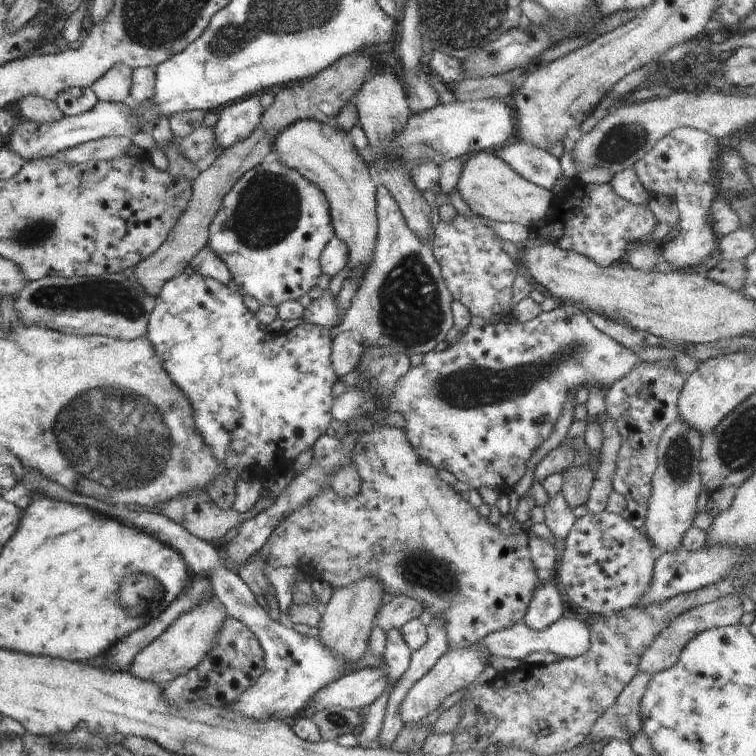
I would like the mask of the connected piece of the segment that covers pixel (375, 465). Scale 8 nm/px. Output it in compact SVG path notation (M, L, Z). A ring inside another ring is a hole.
M378 408L374 412L368 410L368 414L356 416L350 422L344 425L347 428L346 434L350 434L352 430L358 432L358 440L354 442L354 448L350 450L351 462L361 470L362 482L358 494L350 496L350 498L340 498L330 485L326 486L316 498L312 498L306 506L294 510L292 514L288 514L284 520L280 520L280 524L272 530L268 542L256 553L256 556L262 558L268 565L276 567L291 566L308 566L314 568L314 580L326 580L332 587L350 586L354 582L362 580L362 578L376 578L382 586L384 592L388 592L393 596L409 596L418 600L424 610L428 611L434 618L440 618L446 630L446 636L449 640L449 646L458 646L458 648L468 648L470 644L480 641L488 634L522 623L524 615L528 610L528 604L534 596L534 588L540 584L542 574L534 568L532 560L530 560L529 538L527 532L520 531L519 534L509 534L506 536L498 525L491 524L486 517L480 516L478 508L470 504L469 500L462 497L460 492L456 492L452 486L446 484L438 476L438 470L426 462L424 458L420 458L414 448L410 446L410 442L406 440L406 434L403 429L394 426L388 426L384 422L386 418L384 408Z

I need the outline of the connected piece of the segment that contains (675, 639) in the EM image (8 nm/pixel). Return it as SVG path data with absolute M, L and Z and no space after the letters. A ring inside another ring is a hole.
M738 594L719 597L718 600L703 604L702 606L697 606L696 608L691 608L680 614L678 618L671 620L670 624L659 632L659 635L654 639L654 642L643 650L640 664L638 664L639 672L648 672L648 674L652 675L662 672L678 662L678 657L682 652L682 649L690 640L692 640L693 636L708 629L740 623L740 618L742 618L744 613L741 597L742 596L739 596Z

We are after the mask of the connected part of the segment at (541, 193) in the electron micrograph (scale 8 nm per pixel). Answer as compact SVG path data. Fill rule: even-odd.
M482 151L467 158L464 170L458 178L456 192L474 214L487 220L522 224L528 229L548 214L552 203L552 191L522 178L496 154L496 151Z

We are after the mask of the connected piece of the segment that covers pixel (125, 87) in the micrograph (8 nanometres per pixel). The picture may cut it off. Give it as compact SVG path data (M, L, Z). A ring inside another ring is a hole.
M116 64L106 71L104 76L91 84L99 102L125 102L130 101L130 86L133 69L126 64Z

